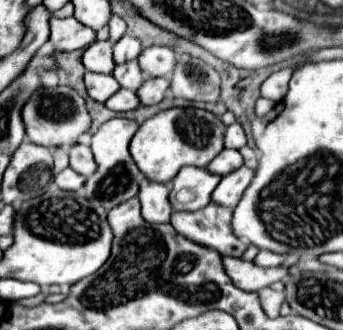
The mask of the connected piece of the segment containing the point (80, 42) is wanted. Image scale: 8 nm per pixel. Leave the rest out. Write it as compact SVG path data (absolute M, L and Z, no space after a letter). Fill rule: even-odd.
M51 17L51 43L55 45L55 51L83 49L93 41L95 41L95 31L91 31L87 25L79 23L77 19Z

